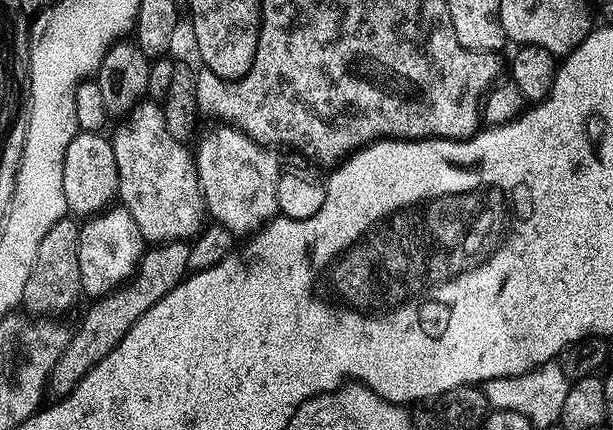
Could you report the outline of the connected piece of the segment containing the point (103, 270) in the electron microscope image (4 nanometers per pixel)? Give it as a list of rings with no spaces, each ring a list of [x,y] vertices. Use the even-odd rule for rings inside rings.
[[[112,205],[98,215],[92,215],[80,226],[77,265],[81,265],[82,294],[92,300],[103,298],[123,286],[139,266],[143,257],[145,240],[137,221],[122,205]]]

